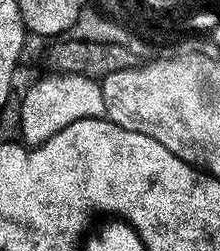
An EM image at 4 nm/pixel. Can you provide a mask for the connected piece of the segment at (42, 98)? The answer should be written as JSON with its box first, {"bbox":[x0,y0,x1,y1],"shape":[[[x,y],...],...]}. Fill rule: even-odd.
{"bbox":[21,73,106,145],"shape":[[[50,73],[47,76],[47,79],[40,80],[27,95],[25,93],[21,96],[21,138],[27,144],[41,145],[52,141],[56,133],[64,133],[64,129],[68,129],[68,125],[76,125],[76,121],[106,118],[104,93],[99,80],[61,73]]]}

